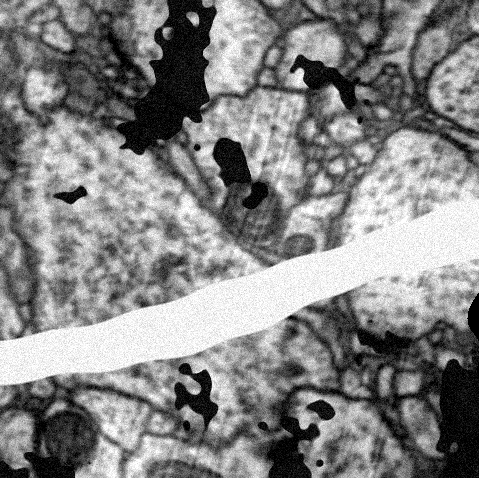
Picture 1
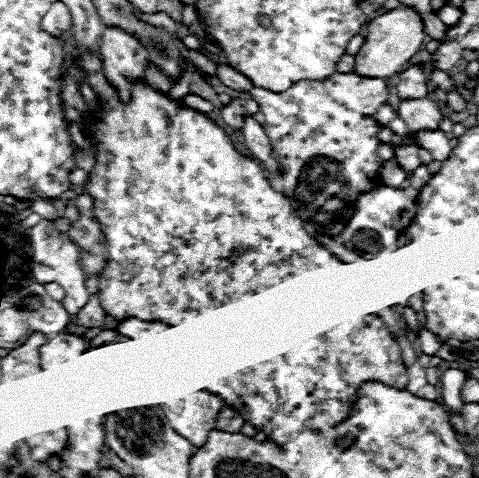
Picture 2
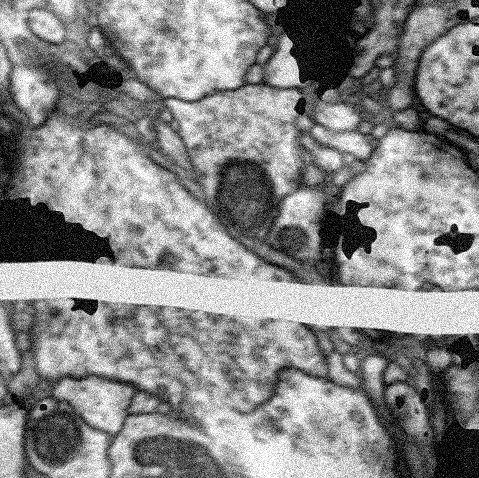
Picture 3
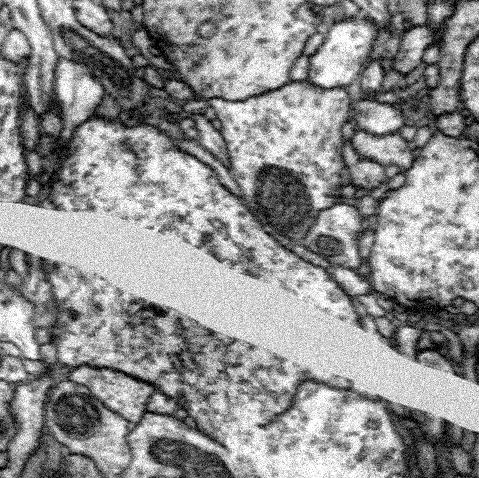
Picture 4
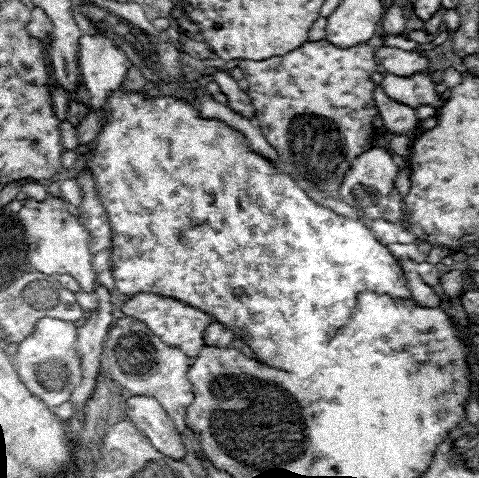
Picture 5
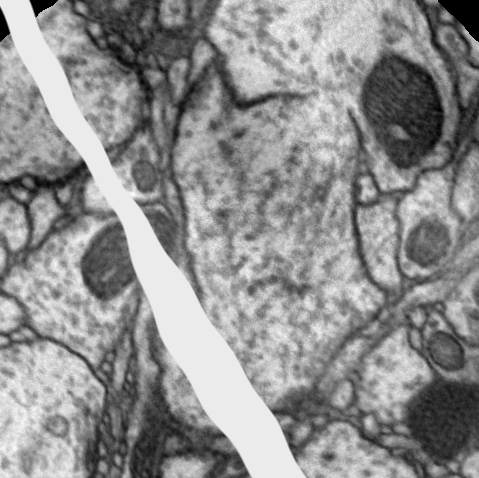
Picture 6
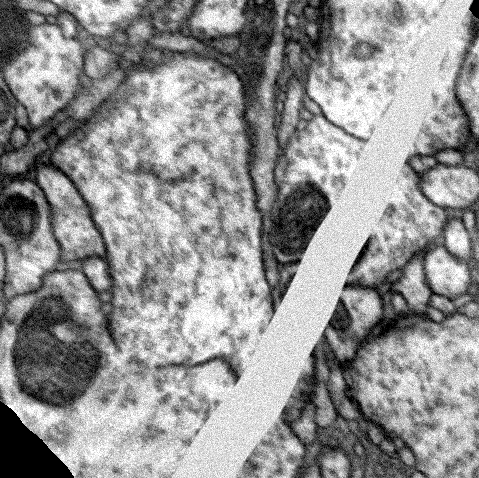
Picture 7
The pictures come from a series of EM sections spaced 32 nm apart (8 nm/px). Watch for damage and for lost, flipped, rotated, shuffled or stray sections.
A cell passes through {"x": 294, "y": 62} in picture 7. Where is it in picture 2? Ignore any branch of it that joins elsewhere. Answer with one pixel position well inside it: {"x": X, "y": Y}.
{"x": 236, "y": 80}

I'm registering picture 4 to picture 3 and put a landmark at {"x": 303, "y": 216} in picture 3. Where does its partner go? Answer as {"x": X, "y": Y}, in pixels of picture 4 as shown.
{"x": 339, "y": 226}

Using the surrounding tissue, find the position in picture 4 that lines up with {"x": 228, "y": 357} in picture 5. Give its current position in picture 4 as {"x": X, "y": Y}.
{"x": 168, "y": 425}

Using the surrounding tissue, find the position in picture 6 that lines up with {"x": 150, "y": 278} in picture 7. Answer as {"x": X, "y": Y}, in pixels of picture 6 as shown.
{"x": 322, "y": 188}

